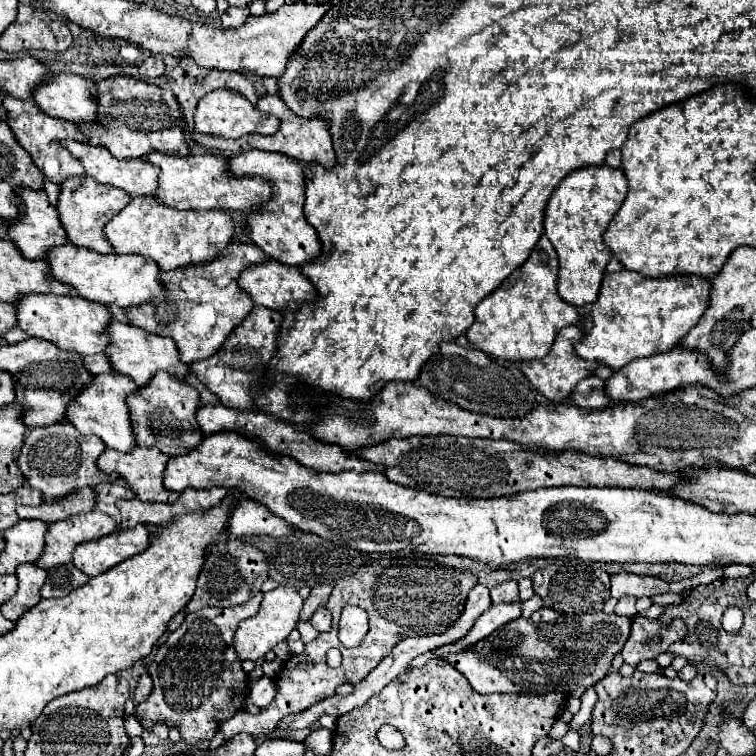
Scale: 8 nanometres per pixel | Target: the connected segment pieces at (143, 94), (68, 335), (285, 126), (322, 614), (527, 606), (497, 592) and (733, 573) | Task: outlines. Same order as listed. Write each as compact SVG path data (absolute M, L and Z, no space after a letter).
M116 75L98 83L96 91L98 111L94 123L80 123L78 129L88 137L88 145L102 145L114 157L130 159L144 157L150 151L158 151L164 155L186 157L186 139L182 137L180 105L176 105L176 97L168 93L168 89L160 89L156 85L148 85L140 79Z
M26 293L18 297L14 303L18 327L28 333L28 337L38 337L52 341L56 347L66 351L76 351L80 355L96 355L102 353L108 345L106 327L112 321L110 311L94 301L84 301L78 295L40 295L40 293Z
M264 95L254 103L256 109L264 111L264 113L272 113L280 119L280 129L274 135L268 137L260 137L260 135L252 135L248 137L248 145L252 149L260 149L260 151L276 151L276 153L284 153L300 163L320 163L326 169L332 169L336 165L336 155L332 149L332 135L328 129L328 121L324 119L302 119L296 117L282 101L278 95Z
M326 607L316 609L316 611L314 611L314 615L310 617L310 623L312 623L318 631L328 631L328 629L330 629L330 623L332 623L328 609L326 609Z
M532 597L532 599L528 599L528 601L524 601L522 603L522 609L524 609L524 613L522 613L522 617L530 617L534 611L538 611L538 609L542 609L544 607L544 601L540 599L540 597Z
M508 581L508 583L500 583L496 585L492 591L492 603L512 603L518 601L518 583L516 581Z
M738 563L726 565L726 567L722 567L722 569L724 569L724 577L746 577L746 575L750 575L750 571L752 571L752 567L748 567L748 565L738 565Z

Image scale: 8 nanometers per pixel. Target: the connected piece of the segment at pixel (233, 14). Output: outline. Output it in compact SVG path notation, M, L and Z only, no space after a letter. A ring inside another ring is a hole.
M230 7L226 13L220 15L222 27L224 29L236 29L236 27L240 27L240 25L246 23L248 15L250 15L250 11L246 7Z

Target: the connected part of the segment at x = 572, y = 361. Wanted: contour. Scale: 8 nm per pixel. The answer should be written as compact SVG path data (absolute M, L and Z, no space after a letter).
M574 325L564 327L564 329L556 335L556 341L554 341L554 345L552 345L552 349L550 349L550 353L548 353L546 357L534 359L534 361L520 361L520 363L518 363L518 365L520 365L520 371L526 375L526 379L528 379L546 399L556 401L556 403L564 401L564 399L572 393L572 389L576 387L576 383L578 383L580 379L584 379L584 377L590 377L592 371L598 367L598 363L594 363L594 361L584 361L582 357L576 357L576 353L574 353L574 343L580 341L580 337L582 337L582 331L580 331L578 327L574 327Z

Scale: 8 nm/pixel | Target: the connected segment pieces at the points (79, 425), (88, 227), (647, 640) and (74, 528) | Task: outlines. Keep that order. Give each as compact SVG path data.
M116 371L100 373L100 375L92 377L92 381L88 385L84 385L84 389L68 403L66 419L82 435L96 435L104 441L104 445L108 449L128 453L136 443L132 425L128 423L128 405L126 405L126 397L128 397L128 393L132 393L132 389L136 389L136 385L130 377L124 377Z
M88 175L80 177L68 177L60 183L60 197L58 197L58 217L64 225L64 231L68 235L68 241L72 241L78 247L92 249L96 253L112 253L112 245L108 245L108 239L104 237L102 229L104 225L114 217L114 211L122 211L130 203L130 195L122 189L116 189L112 185L102 185L96 179Z
M642 615L632 619L628 643L622 649L622 657L630 665L638 665L646 659L656 659L676 641L684 641L688 631L682 619L672 619L670 625L664 625L658 619L648 619Z
M98 509L80 517L68 517L64 521L52 523L48 525L48 531L44 537L46 541L44 553L40 555L36 565L42 569L64 565L72 559L72 551L76 549L76 545L106 537L116 529L118 529L118 523L106 513L100 513Z

